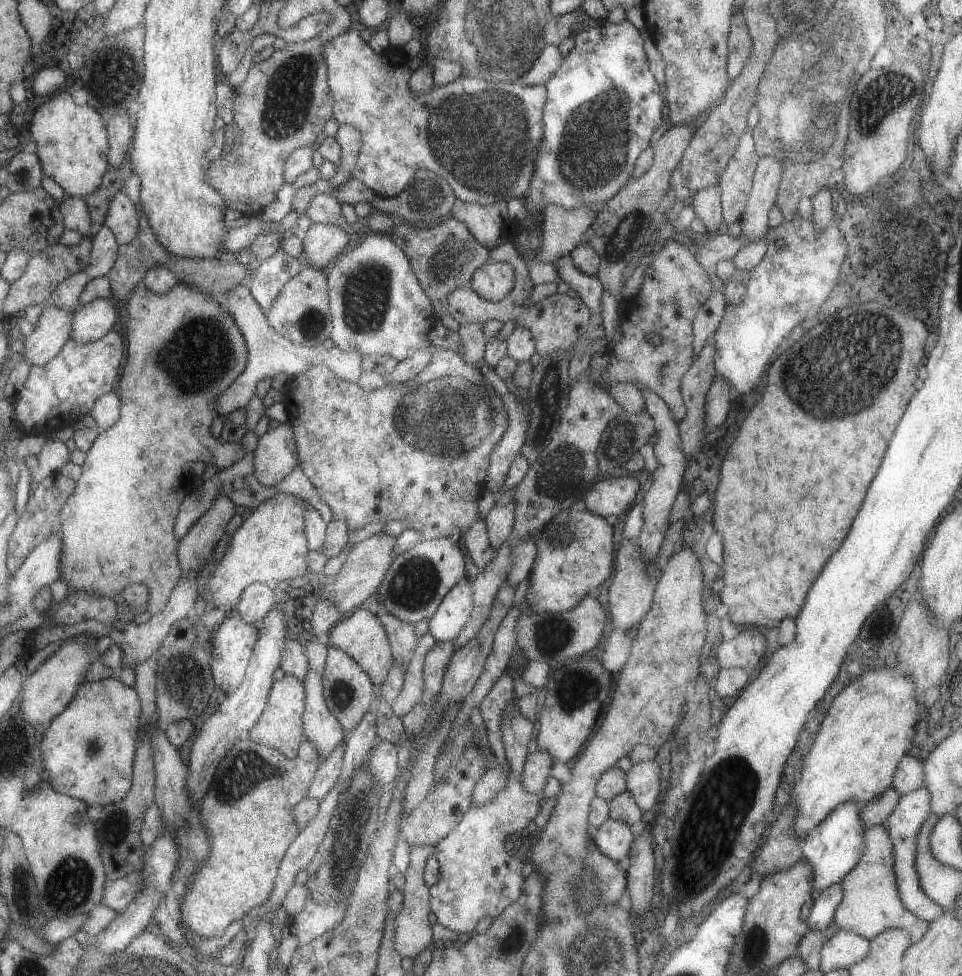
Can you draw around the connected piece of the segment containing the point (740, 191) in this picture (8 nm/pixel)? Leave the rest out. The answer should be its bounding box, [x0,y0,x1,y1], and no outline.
[719,126,759,226]

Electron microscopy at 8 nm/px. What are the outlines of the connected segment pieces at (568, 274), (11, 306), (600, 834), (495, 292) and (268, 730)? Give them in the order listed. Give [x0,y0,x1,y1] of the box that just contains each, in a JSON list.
[[557,256,603,326],[3,236,91,318],[591,820,637,862],[469,262,517,304],[247,676,305,760]]

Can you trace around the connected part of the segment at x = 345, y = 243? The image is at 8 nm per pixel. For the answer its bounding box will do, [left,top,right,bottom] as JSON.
[301,224,353,270]

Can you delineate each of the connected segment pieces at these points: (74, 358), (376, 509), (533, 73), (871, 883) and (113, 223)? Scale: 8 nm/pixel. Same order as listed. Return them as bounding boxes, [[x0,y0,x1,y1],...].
[[11,330,123,436],[281,348,509,542],[515,46,563,86],[833,826,929,944],[103,192,139,246]]

